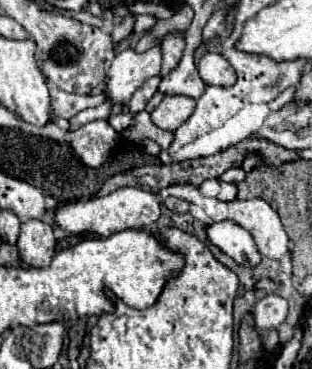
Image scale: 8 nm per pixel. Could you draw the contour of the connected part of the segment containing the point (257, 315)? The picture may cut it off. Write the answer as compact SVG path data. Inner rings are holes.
M270 294L254 306L254 324L258 330L278 328L286 320L288 302L282 296Z

